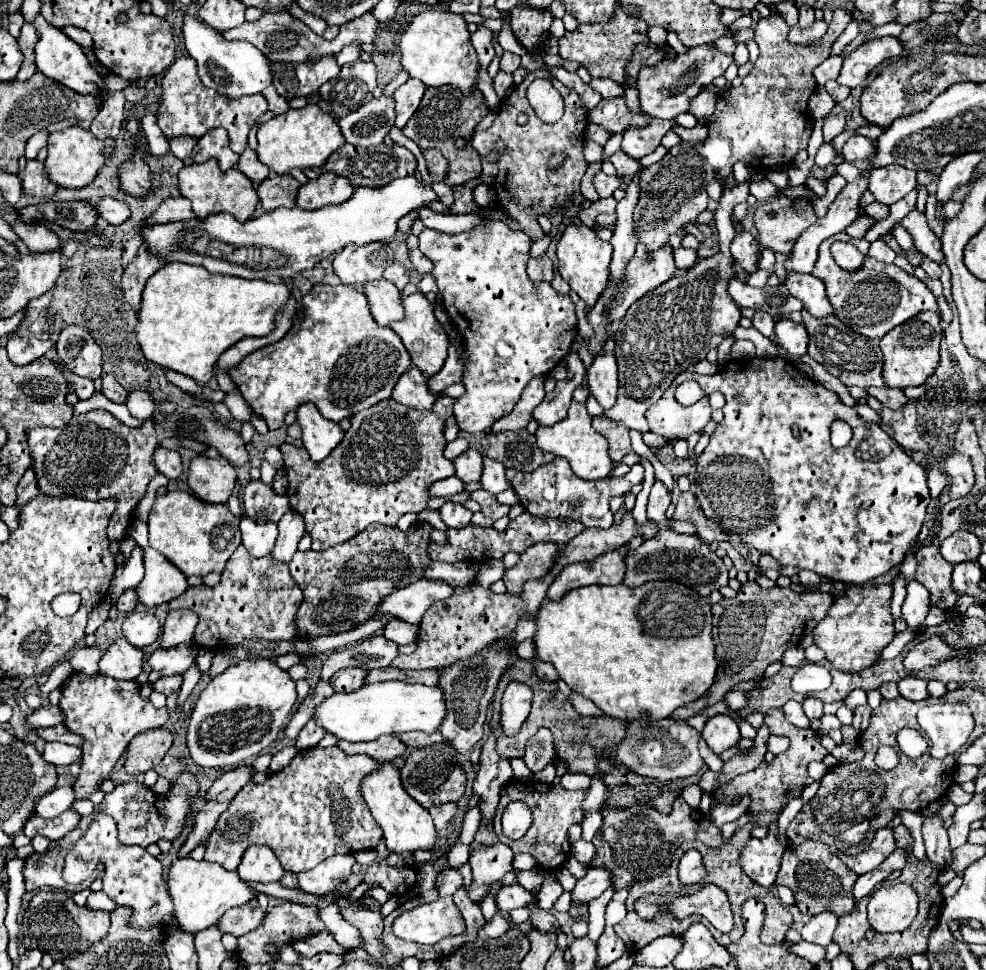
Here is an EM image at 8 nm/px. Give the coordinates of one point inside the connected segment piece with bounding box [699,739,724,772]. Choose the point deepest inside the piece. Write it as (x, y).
(715, 764)

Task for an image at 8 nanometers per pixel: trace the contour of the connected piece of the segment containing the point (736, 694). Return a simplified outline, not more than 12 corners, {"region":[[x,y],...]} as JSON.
{"region":[[731,690],[725,698],[731,712],[745,708],[745,690]]}

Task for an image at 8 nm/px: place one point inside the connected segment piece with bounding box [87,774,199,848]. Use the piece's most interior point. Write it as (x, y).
(143, 818)

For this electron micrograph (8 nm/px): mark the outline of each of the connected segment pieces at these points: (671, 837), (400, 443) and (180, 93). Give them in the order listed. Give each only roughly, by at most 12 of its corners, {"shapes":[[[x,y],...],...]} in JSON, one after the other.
{"shapes":[[[677,792],[649,802],[605,808],[591,868],[611,888],[661,876],[681,842],[723,844]],[[387,398],[313,462],[281,444],[313,550],[425,508],[453,398]],[[191,58],[161,78],[157,124],[165,138],[199,140],[225,128],[241,154],[267,112],[262,94],[219,96]]]}

